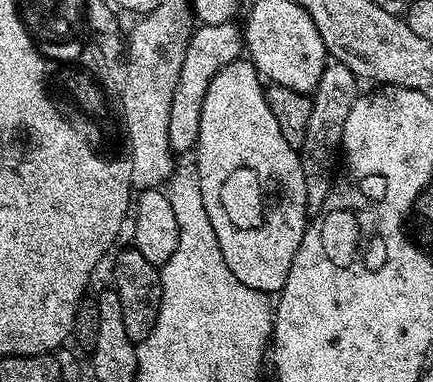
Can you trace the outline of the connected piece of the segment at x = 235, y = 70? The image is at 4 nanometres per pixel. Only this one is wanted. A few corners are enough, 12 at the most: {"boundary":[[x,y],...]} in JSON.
{"boundary":[[246,58],[209,81],[198,151],[225,265],[282,291],[303,160]]}

